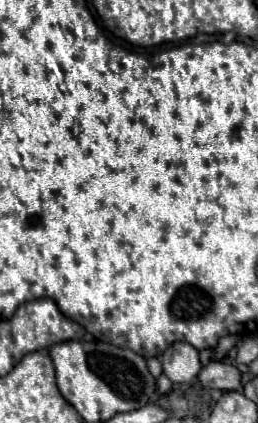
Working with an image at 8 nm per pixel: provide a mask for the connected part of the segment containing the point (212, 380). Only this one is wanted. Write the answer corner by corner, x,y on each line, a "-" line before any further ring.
213,361
201,369
199,379
209,389
223,389
233,391
241,387
241,371
235,365
227,365
221,361

